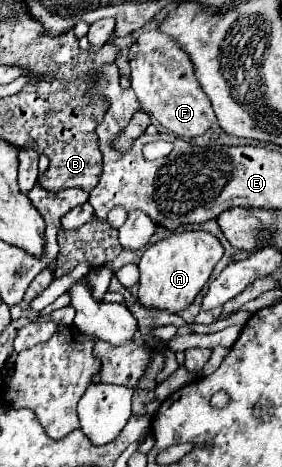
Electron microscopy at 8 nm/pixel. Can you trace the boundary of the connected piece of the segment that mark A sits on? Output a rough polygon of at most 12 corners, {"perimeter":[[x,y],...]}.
{"perimeter":[[201,230],[149,244],[139,302],[179,312],[209,280],[221,242]]}

